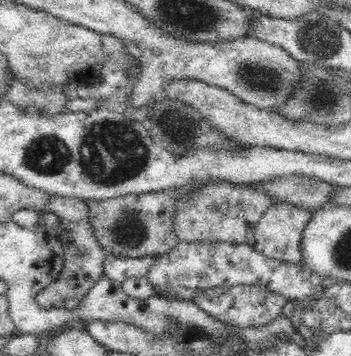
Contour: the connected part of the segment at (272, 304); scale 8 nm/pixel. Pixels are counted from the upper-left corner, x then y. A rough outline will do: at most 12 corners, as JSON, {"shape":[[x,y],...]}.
{"shape":[[254,285],[215,287],[192,300],[239,328],[265,326],[289,302]]}

